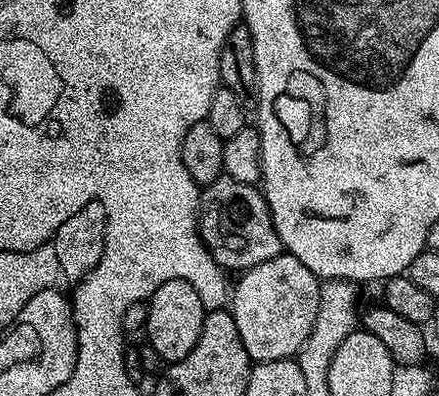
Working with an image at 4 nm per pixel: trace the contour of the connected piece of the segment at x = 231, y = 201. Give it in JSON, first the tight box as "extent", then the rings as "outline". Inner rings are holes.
{"extent":[199,176,283,272],"outline":[[[224,176],[201,190],[199,229],[209,250],[209,258],[236,272],[253,269],[283,250],[264,193],[257,186]]]}

